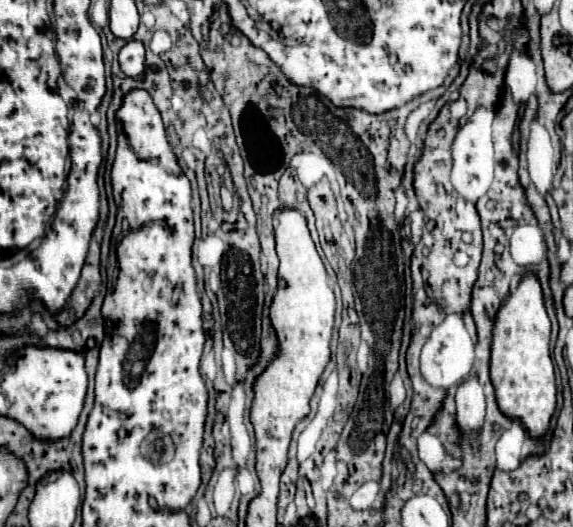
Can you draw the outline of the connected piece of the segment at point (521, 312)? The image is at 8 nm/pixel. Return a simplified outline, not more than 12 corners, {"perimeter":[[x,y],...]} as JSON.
{"perimeter":[[527,272],[493,326],[499,408],[529,436],[555,412],[551,320]]}

